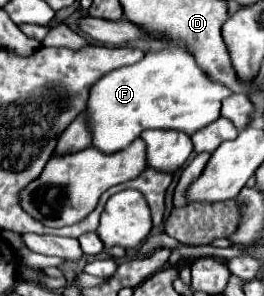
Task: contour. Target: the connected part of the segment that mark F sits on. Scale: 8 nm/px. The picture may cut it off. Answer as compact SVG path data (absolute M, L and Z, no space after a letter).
M168 45L150 49L140 63L104 75L90 89L86 111L92 125L92 147L104 153L116 153L146 129L180 129L192 135L218 119L220 105L228 95L234 93L226 85L210 79L186 47Z

